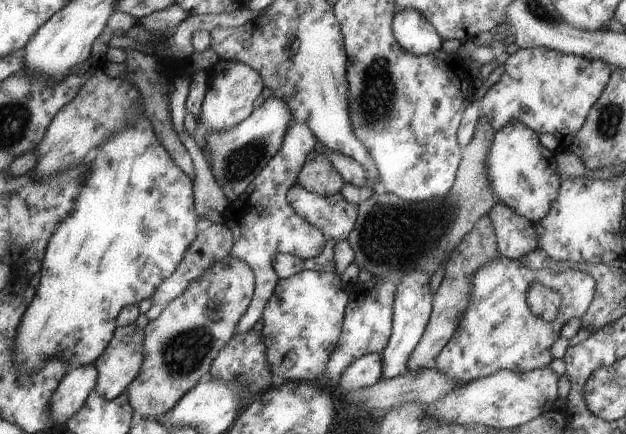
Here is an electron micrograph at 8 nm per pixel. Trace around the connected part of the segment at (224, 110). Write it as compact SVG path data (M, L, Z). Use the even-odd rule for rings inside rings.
M218 60L217 63L210 67L207 79L208 90L203 98L200 114L196 117L198 124L195 135L195 142L207 156L207 159L209 154L205 147L207 146L209 135L231 129L239 122L246 120L255 110L254 100L260 96L264 86L265 82L261 74L248 65Z

